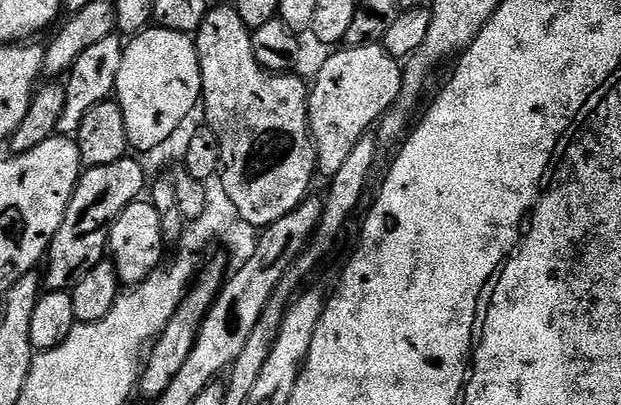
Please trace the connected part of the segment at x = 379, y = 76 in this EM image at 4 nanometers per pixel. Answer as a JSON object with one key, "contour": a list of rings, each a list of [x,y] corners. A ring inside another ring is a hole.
{"contour":[[[380,44],[348,46],[337,49],[320,66],[316,83],[311,83],[308,95],[308,127],[312,133],[312,143],[316,146],[316,169],[325,179],[331,180],[350,156],[354,144],[362,140],[400,102],[400,89],[404,83],[401,63],[388,55]]]}

